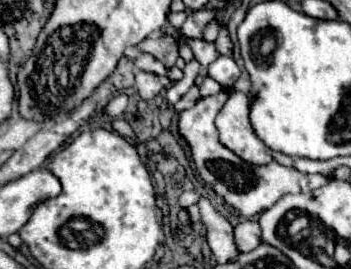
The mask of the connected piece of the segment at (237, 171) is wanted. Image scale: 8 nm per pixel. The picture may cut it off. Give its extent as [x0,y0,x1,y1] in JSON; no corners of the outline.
[179,89,307,217]

